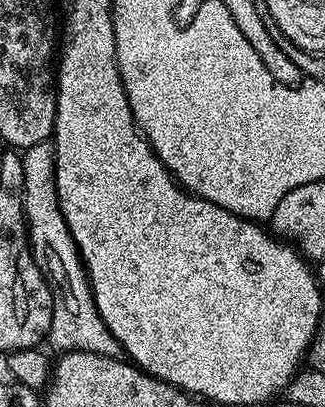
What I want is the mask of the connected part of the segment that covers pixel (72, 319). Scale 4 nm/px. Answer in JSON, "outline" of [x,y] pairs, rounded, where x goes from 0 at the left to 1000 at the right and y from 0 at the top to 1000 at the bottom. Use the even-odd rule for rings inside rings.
{"outline":[[[120,339],[111,359],[65,376],[74,408],[74,526],[80,565],[92,582],[92,612],[129,676],[142,681],[160,722],[160,791],[148,845],[194,865],[292,865],[323,875],[363,875],[369,857],[357,830],[308,781],[295,762],[289,725],[277,710],[277,688],[265,681],[265,656],[240,631],[240,609],[228,602],[209,545],[185,526],[178,479],[172,477],[172,388],[166,356],[151,342]]]}

